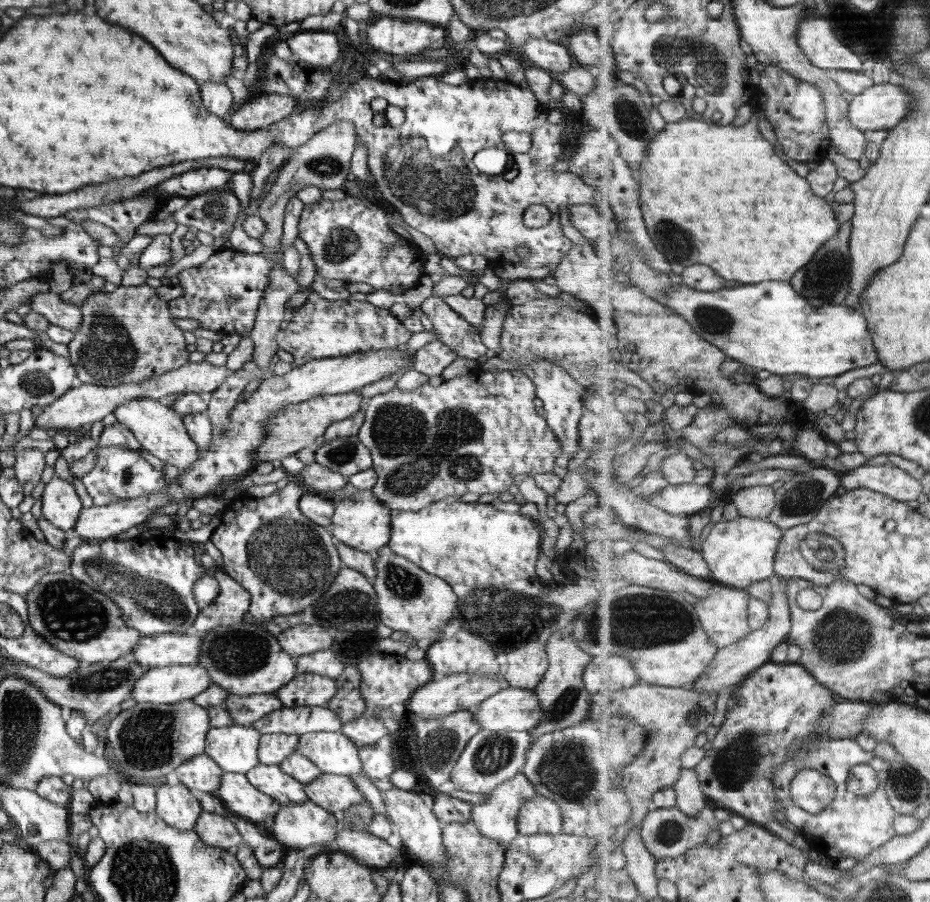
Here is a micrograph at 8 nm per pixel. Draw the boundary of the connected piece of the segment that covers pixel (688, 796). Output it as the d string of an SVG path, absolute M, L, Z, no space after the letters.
M685 767L682 778L675 787L679 793L678 807L690 816L700 816L703 810L714 804L704 791L705 785L695 768Z

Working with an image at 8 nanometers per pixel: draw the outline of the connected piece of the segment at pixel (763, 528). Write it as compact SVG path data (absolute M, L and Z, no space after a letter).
M740 514L735 520L718 522L703 544L706 560L712 568L712 580L728 586L748 589L756 582L772 579L777 574L776 562L779 547L786 537L786 530L764 518L746 517Z

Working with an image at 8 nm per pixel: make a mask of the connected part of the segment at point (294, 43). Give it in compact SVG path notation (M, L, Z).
M335 30L299 31L286 42L295 59L317 67L330 67L341 54Z

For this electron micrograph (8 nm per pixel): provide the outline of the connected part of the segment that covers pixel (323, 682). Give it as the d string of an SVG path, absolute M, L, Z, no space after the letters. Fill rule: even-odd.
M297 673L275 694L284 707L324 707L337 690L335 679L312 673Z

